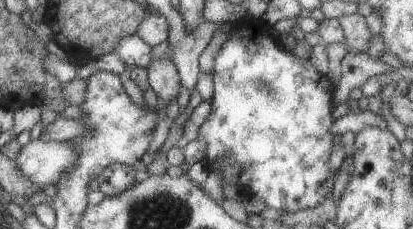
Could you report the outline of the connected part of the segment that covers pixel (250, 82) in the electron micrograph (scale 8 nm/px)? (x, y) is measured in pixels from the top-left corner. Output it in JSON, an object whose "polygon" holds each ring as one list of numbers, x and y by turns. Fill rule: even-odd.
{"polygon":[[254,17,242,18,240,26,232,25,228,40,223,42,214,56,212,66,213,94,210,100,211,110,206,119,200,120,197,138,204,140,206,150,202,161,210,172,218,172,222,182,233,184,242,196,256,196,262,198,268,209,284,210,284,212,297,212,305,208,314,208,324,202,324,198,331,193,334,184,335,172,328,166,328,158,332,150,334,137,330,134,332,118,330,113,333,111,334,104,331,102,333,97,332,84,327,76,321,76,314,70,308,59,302,60,294,56,271,35,271,29,261,20]]}

